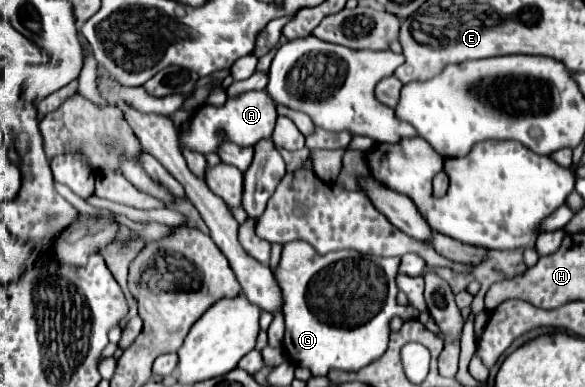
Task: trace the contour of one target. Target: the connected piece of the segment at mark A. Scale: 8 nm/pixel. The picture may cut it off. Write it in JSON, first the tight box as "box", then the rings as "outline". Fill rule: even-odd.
{"box":[180,91,276,153],"outline":[[[246,91],[236,97],[230,97],[222,107],[214,105],[202,105],[192,115],[192,127],[186,133],[180,133],[180,143],[184,147],[190,147],[198,153],[214,153],[220,145],[220,137],[216,137],[218,129],[224,129],[228,135],[228,141],[240,143],[240,145],[256,145],[262,139],[268,139],[274,131],[276,123],[276,103],[266,95],[266,91]]]}

